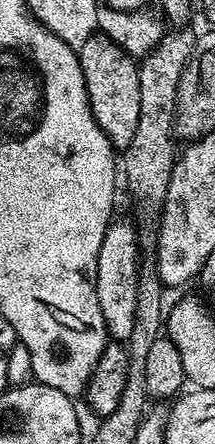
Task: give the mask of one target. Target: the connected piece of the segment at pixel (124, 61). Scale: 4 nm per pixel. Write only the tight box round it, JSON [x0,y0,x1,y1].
[78,35,140,150]

